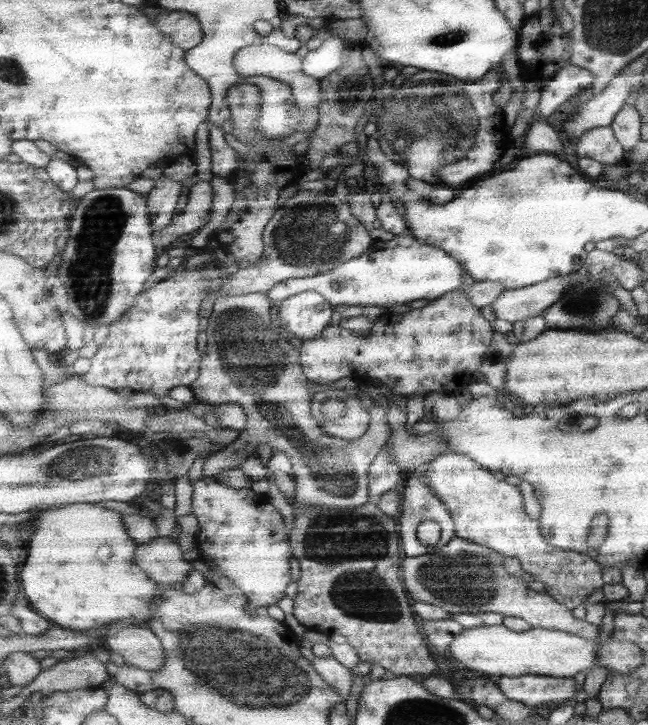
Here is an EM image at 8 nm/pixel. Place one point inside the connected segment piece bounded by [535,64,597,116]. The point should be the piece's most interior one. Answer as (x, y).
(572, 80)

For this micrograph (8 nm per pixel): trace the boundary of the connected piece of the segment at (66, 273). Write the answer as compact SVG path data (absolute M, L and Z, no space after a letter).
M103 188L93 190L85 194L83 198L75 200L77 210L73 210L73 218L67 228L67 248L63 250L63 260L59 266L57 276L63 280L67 294L69 294L69 310L77 320L85 324L89 332L101 330L109 324L109 328L123 320L137 300L147 292L147 288L153 284L153 272L155 272L155 260L159 258L161 250L155 244L155 230L153 230L153 218L149 216L149 202L147 194L137 194L127 188Z

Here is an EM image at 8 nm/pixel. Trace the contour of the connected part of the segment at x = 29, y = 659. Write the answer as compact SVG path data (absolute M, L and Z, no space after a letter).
M19 652L19 654L11 654L5 660L5 670L7 670L7 680L13 684L13 688L23 690L29 684L33 684L37 680L37 676L43 672L39 660L31 654L31 652Z

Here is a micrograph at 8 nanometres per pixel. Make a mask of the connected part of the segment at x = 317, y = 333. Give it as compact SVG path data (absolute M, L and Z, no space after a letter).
M299 292L287 298L279 310L281 328L285 328L301 344L305 340L321 338L331 326L335 306L319 292Z

